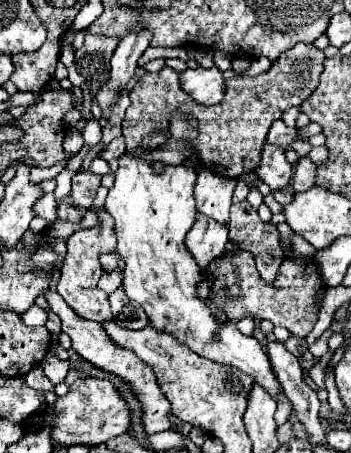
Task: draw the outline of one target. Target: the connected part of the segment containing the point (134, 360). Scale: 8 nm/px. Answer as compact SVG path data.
M47 290L45 292L45 298L49 302L49 308L61 318L61 330L65 334L69 334L71 342L73 342L73 350L83 358L87 360L89 364L93 364L95 368L103 370L103 372L109 372L113 376L119 376L121 380L125 380L129 386L131 386L131 392L137 396L139 400L139 406L141 406L141 424L143 424L143 430L147 434L157 434L157 432L165 432L165 430L171 430L173 424L169 420L171 416L171 404L167 402L167 398L163 396L157 380L155 380L155 372L151 370L151 366L147 366L133 350L127 350L127 348L121 348L117 346L109 336L107 332L103 330L103 326L99 322L91 322L91 320L85 320L85 318L79 318L77 314L71 314L73 310L63 302L63 298L59 296L59 292L55 290Z

